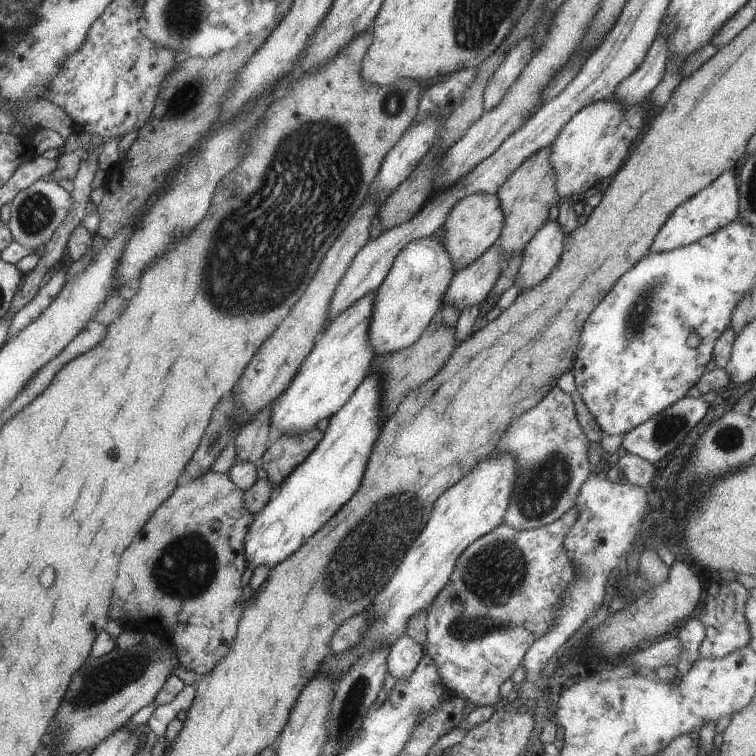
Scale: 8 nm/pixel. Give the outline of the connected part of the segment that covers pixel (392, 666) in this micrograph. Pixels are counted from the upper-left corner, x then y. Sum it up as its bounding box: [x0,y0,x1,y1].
[387,633,422,680]

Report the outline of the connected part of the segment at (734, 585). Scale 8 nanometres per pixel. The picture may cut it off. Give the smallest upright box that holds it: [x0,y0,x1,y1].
[694,579,751,659]

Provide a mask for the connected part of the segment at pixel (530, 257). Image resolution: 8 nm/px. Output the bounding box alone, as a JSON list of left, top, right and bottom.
[515,220,565,292]

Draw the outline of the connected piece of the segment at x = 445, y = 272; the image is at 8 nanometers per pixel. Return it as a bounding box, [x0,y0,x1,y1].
[369,236,455,356]

